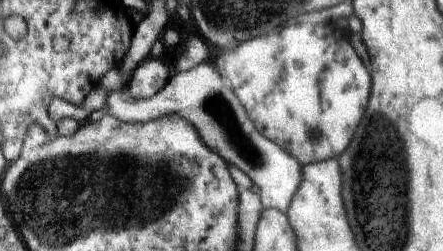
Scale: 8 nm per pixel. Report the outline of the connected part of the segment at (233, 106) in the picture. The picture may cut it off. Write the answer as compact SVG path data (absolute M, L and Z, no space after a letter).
M202 63L169 77L167 85L149 99L135 99L126 88L106 95L105 113L130 124L152 124L165 114L175 114L196 127L203 143L250 177L259 187L263 209L287 212L301 189L305 167L284 148L267 139L247 115L246 108L212 63Z

